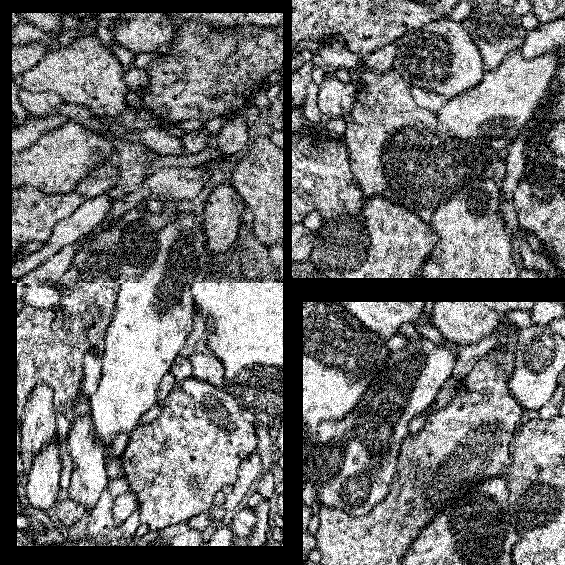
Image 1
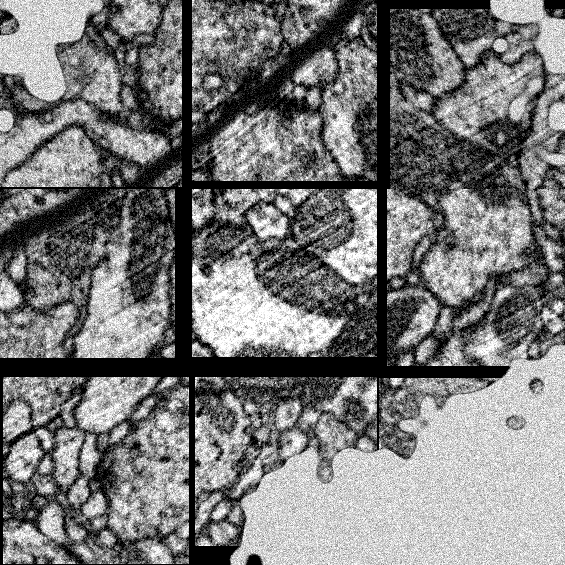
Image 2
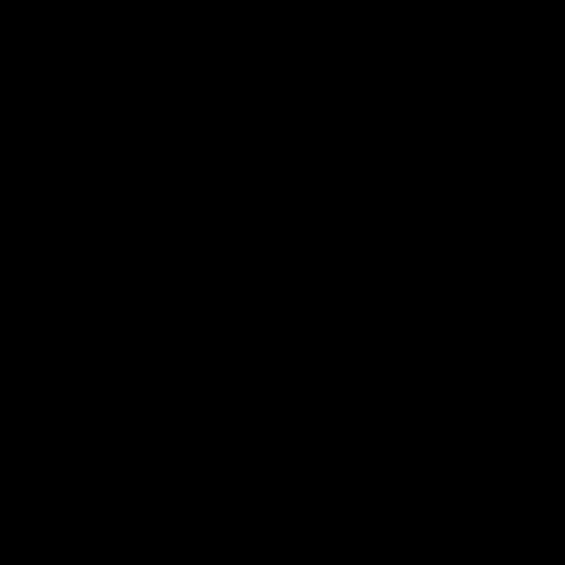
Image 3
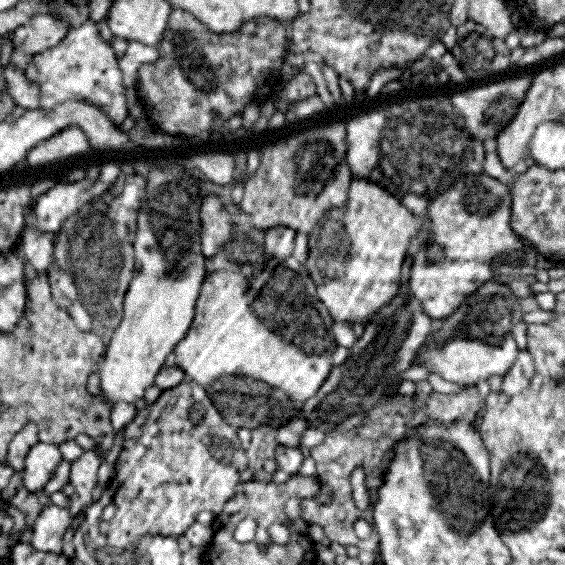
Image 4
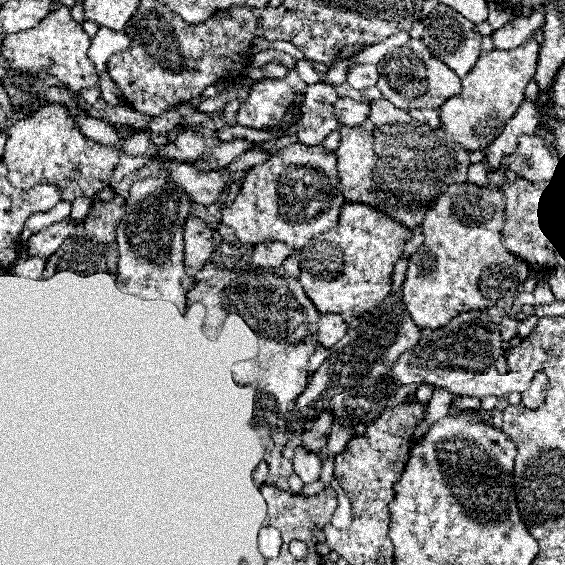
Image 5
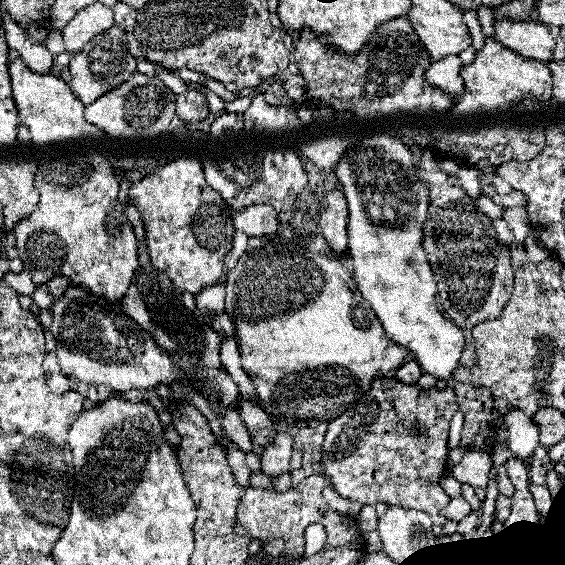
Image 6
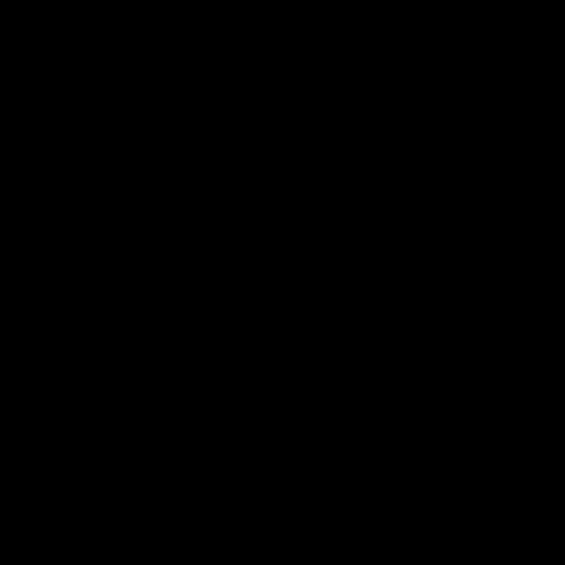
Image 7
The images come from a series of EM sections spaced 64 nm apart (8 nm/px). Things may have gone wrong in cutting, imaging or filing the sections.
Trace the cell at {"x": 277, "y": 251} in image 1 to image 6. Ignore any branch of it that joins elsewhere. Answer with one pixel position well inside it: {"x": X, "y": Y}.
{"x": 259, "y": 221}

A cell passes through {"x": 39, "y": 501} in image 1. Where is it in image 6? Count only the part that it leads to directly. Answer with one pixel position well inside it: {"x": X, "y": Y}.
{"x": 522, "y": 437}

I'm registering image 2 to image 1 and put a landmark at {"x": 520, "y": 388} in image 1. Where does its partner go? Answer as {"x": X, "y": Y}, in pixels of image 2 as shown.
{"x": 497, "y": 352}

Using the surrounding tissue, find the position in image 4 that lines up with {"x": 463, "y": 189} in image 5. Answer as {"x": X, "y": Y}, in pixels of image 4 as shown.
{"x": 476, "y": 176}

